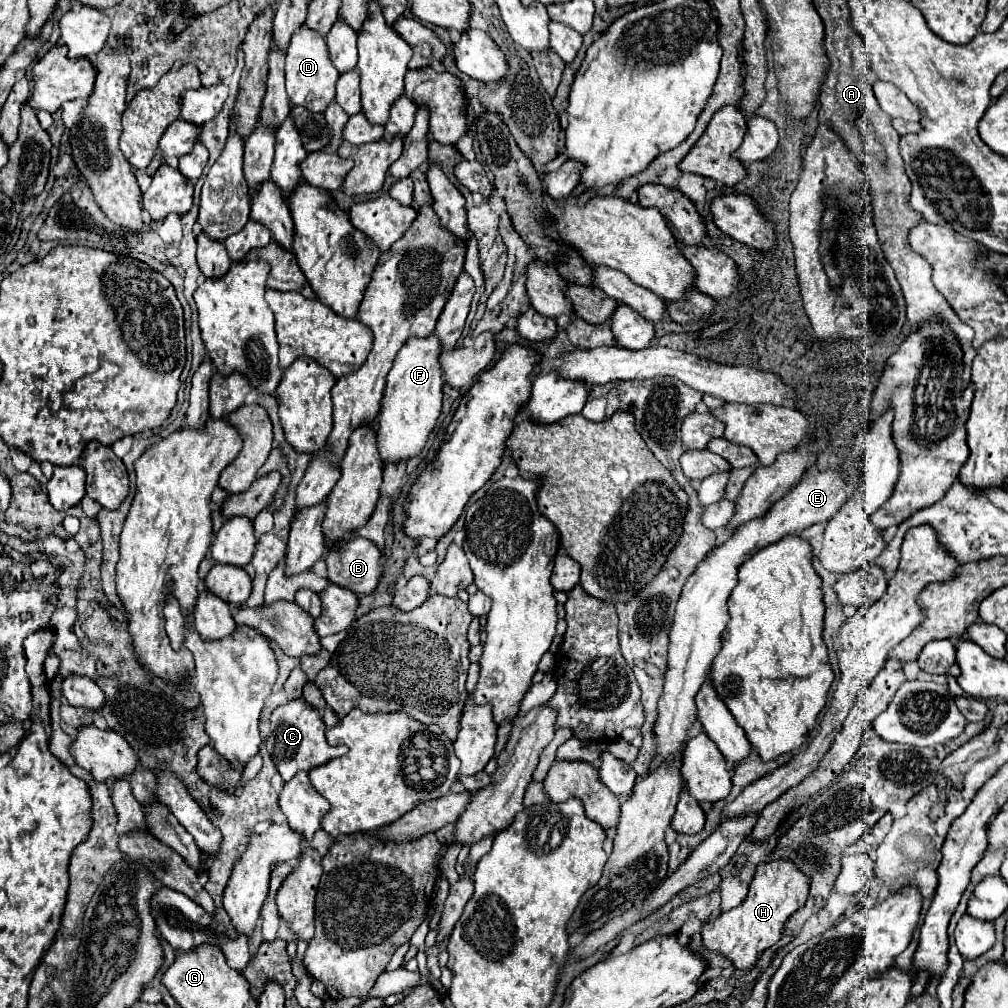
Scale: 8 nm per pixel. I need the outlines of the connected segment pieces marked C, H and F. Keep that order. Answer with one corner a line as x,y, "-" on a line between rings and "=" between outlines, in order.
302,697
292,699
286,705
280,705
272,711
272,715
270,715
270,735
266,739
266,749
268,749
268,753
270,753
274,765
278,767
284,781
290,781
302,769
310,771
316,765
328,763
330,759
336,759
336,757
342,757
344,753
348,753
346,747
328,745
326,725
324,725
318,709
314,709
=
772,861
756,867
756,877
750,883
748,897
740,907
722,911
722,915
706,923
702,929
702,945
704,949
726,957
732,961
736,969
752,969
758,963
758,957
768,947
776,945
782,939
784,925
792,913
804,907
808,897
808,877
798,871
798,867
790,861
=
438,335
412,337
408,345
398,351
394,365
388,373
388,383
382,397
382,409
378,415
378,449
384,463
410,459
422,451
430,431
436,425
442,409
442,345

